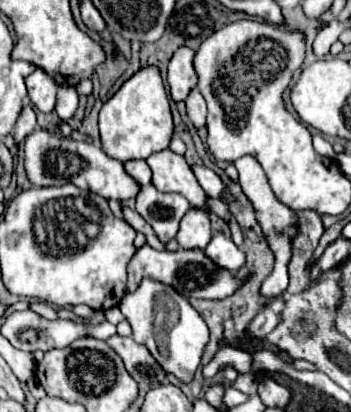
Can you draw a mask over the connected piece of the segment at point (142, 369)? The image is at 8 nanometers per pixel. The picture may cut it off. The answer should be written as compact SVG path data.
M113 335L111 339L107 339L107 343L119 353L127 371L139 385L159 385L161 381L165 381L165 371L161 369L161 365L157 365L149 349L135 343L133 337Z

